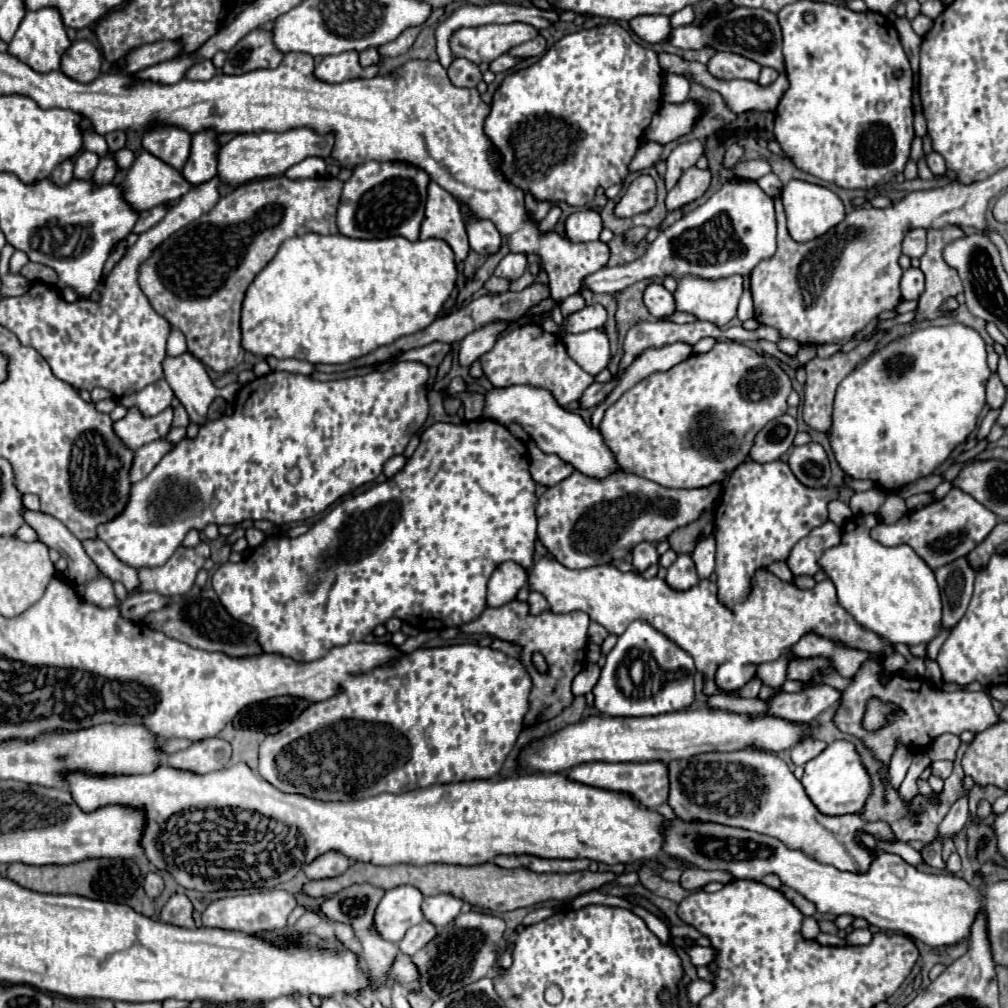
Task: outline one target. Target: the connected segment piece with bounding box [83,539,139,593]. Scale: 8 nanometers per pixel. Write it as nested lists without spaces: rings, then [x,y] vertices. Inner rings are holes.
[[[83,541],[85,551],[89,553],[89,557],[93,557],[93,563],[101,569],[101,573],[105,577],[109,577],[111,581],[119,581],[125,585],[125,589],[137,591],[139,589],[139,577],[137,577],[137,569],[125,565],[123,561],[119,561],[113,551],[101,541]]]

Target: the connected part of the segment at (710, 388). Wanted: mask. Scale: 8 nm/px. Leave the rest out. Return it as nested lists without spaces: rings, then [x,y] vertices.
[[[719,341],[709,353],[691,355],[687,361],[669,371],[653,373],[623,393],[617,403],[605,411],[599,433],[619,467],[627,473],[673,489],[707,487],[715,481],[723,481],[737,465],[747,461],[753,437],[773,417],[787,411],[789,393],[791,379],[773,357],[763,357],[735,341]]]

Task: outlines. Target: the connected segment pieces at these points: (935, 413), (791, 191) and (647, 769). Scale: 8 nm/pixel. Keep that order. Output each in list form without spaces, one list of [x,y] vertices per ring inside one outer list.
[[[949,323],[949,325],[931,325],[931,327],[923,327],[923,329],[917,329],[909,335],[903,335],[903,337],[897,337],[895,341],[891,341],[889,345],[877,349],[867,361],[863,361],[859,367],[855,367],[837,387],[837,393],[835,393],[835,403],[833,403],[833,429],[829,433],[829,441],[831,441],[831,447],[833,447],[833,453],[835,453],[835,459],[837,463],[841,465],[841,469],[845,473],[849,473],[853,479],[871,479],[875,481],[881,489],[889,491],[889,489],[895,489],[895,487],[901,487],[905,483],[911,483],[911,481],[917,481],[919,477],[927,477],[933,473],[935,467],[939,467],[949,455],[951,451],[965,443],[967,437],[975,431],[977,427],[977,419],[985,407],[985,385],[987,385],[987,379],[989,379],[991,371],[987,367],[987,351],[985,351],[985,341],[981,339],[981,335],[963,325],[963,323]]]
[[[797,179],[789,181],[781,191],[781,201],[787,215],[787,229],[791,237],[799,243],[811,241],[813,237],[821,237],[833,225],[841,223],[845,217],[845,207],[831,189],[815,185],[815,183],[807,183],[807,181],[797,181]]]
[[[593,761],[593,763],[573,767],[567,773],[567,777],[571,781],[577,781],[577,783],[583,783],[583,785],[589,785],[589,787],[627,793],[641,807],[647,807],[647,809],[655,809],[657,805],[665,803],[667,797],[669,797],[667,765],[657,765],[657,761],[653,761],[653,765],[617,765],[617,763],[609,765],[609,763],[603,763],[603,761]]]

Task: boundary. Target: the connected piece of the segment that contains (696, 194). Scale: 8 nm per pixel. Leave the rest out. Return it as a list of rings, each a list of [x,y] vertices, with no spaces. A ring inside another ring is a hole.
[[[689,167],[687,171],[683,171],[677,185],[667,193],[667,199],[665,199],[667,211],[681,209],[681,207],[701,199],[703,193],[709,189],[709,183],[711,183],[711,173],[709,171]]]

